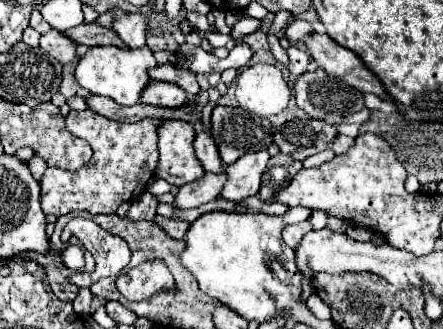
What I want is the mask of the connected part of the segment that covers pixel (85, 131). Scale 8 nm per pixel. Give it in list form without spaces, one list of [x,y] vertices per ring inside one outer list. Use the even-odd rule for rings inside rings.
[[[70,110],[66,116],[66,128],[86,140],[94,156],[90,162],[76,170],[76,172],[66,172],[66,170],[46,170],[42,176],[42,210],[46,214],[62,216],[72,210],[88,210],[92,214],[114,214],[120,204],[124,202],[134,202],[138,196],[144,194],[148,182],[156,174],[156,164],[158,164],[158,136],[156,136],[156,124],[162,120],[150,120],[144,118],[134,124],[126,122],[116,122],[108,120],[106,116],[100,116],[92,110],[76,112]]]

